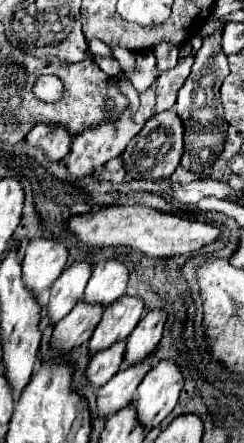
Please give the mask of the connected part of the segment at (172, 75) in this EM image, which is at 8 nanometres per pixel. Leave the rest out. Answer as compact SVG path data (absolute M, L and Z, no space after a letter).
M190 52L186 58L182 58L172 70L162 72L154 84L156 88L156 112L164 112L170 110L176 104L176 94L178 94L178 86L182 88L182 84L186 82L190 68L194 62L194 52Z

